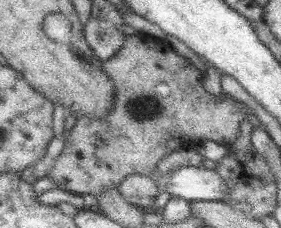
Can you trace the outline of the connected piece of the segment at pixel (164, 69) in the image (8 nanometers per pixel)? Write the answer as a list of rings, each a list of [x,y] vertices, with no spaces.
[[[134,34],[125,35],[123,39],[123,45],[113,53],[113,55],[102,62],[103,72],[109,76],[109,80],[113,82],[113,108],[110,108],[110,112],[105,118],[101,120],[95,120],[92,118],[87,118],[86,116],[80,116],[74,119],[76,123],[72,128],[72,131],[63,133],[64,135],[64,145],[63,150],[59,153],[57,159],[51,167],[51,171],[45,177],[51,178],[53,182],[57,185],[57,188],[65,190],[74,195],[85,195],[89,194],[97,197],[100,191],[105,189],[118,188],[121,181],[127,176],[132,174],[139,174],[143,176],[151,176],[156,172],[157,163],[161,158],[166,157],[168,154],[175,150],[185,150],[193,149],[199,140],[210,140],[222,146],[228,147],[231,145],[235,138],[239,134],[239,124],[241,121],[246,119],[246,113],[240,109],[239,102],[235,98],[231,97],[229,94],[223,93],[221,91],[219,94],[211,94],[203,88],[204,74],[193,64],[191,64],[187,59],[177,54],[172,50],[166,49],[166,45],[163,42],[157,41],[155,38],[148,35]]]

